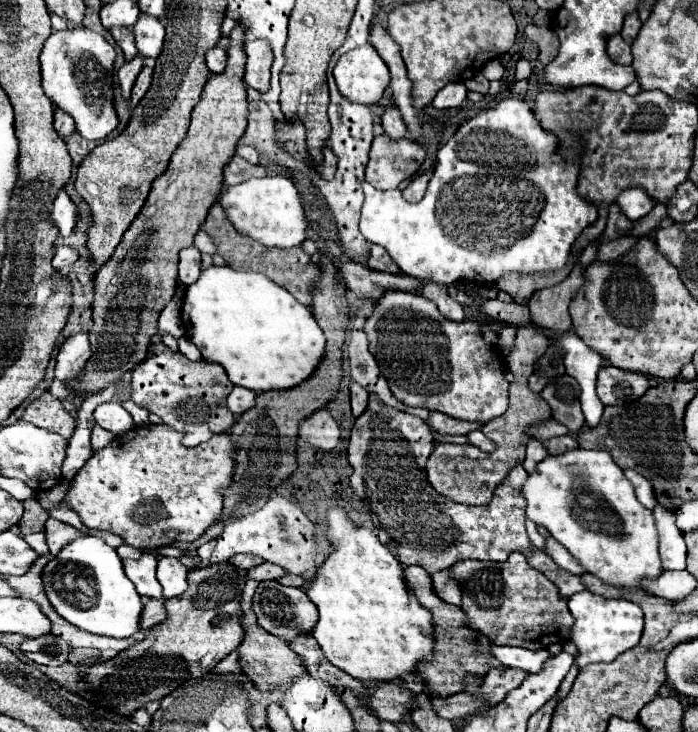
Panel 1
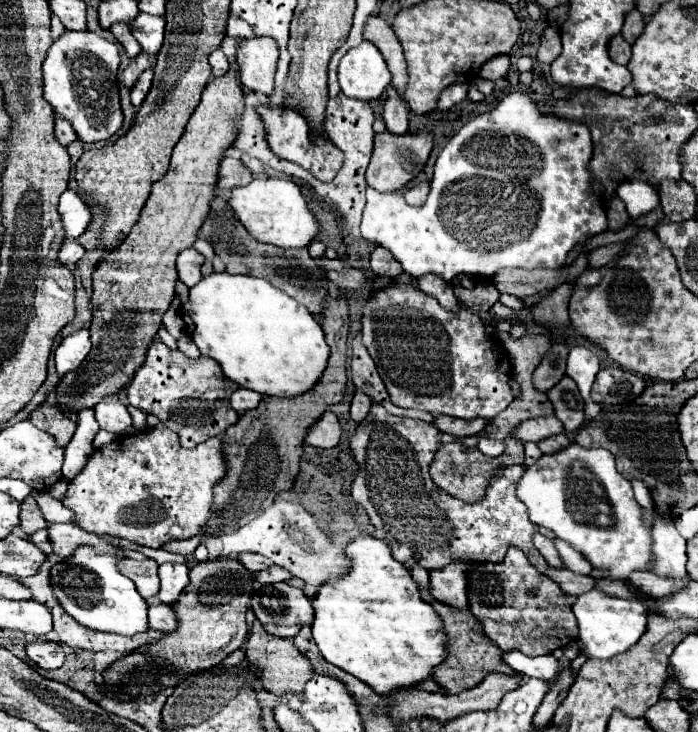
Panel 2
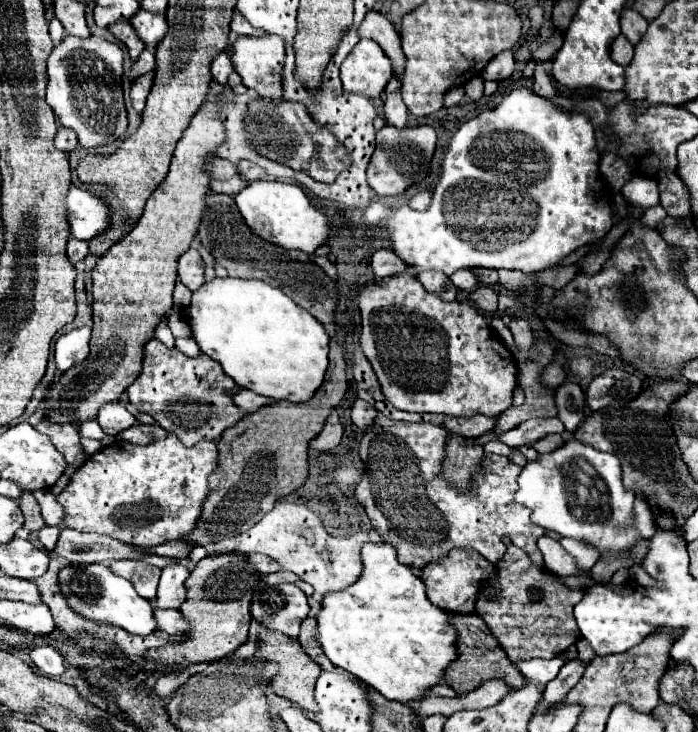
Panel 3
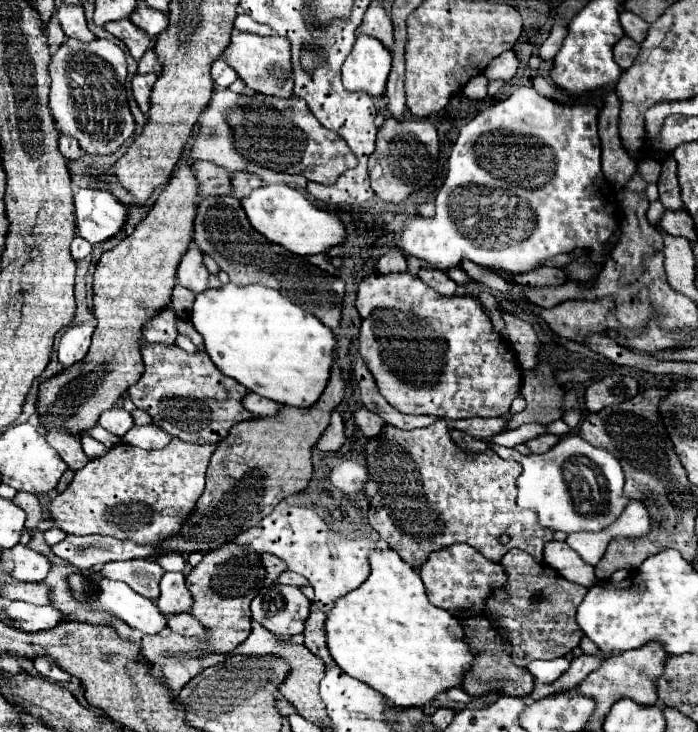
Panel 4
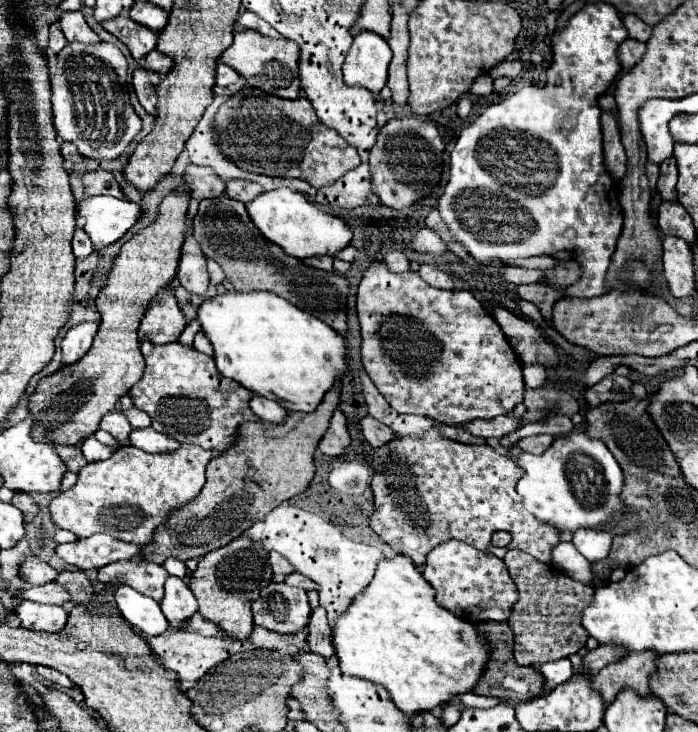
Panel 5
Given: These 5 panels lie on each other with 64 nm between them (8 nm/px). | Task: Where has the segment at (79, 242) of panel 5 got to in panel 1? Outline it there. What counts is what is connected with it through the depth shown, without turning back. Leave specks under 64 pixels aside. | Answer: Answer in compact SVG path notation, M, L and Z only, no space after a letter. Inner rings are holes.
M60 246L60 248L56 248L56 256L54 256L54 260L52 260L52 266L54 266L56 270L60 270L60 274L66 274L66 270L68 270L76 260L78 260L78 252L76 252L74 248L70 248L70 246Z

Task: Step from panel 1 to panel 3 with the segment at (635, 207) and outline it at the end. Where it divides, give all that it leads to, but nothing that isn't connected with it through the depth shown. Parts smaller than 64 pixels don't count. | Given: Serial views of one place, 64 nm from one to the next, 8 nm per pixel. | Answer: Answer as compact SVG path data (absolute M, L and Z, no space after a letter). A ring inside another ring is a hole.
M634 176L634 180L630 180L624 188L622 194L628 202L632 202L634 206L646 210L659 204L659 189L656 180L652 178L642 178L642 176Z

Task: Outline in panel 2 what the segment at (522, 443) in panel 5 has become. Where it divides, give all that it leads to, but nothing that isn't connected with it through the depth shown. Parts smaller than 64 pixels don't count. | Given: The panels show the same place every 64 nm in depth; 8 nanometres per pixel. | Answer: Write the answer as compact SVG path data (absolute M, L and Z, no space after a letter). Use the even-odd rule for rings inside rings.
M556 434L556 436L550 436L550 438L544 438L538 442L538 448L542 450L542 454L554 454L562 448L566 448L570 444L570 440L564 436L564 434Z

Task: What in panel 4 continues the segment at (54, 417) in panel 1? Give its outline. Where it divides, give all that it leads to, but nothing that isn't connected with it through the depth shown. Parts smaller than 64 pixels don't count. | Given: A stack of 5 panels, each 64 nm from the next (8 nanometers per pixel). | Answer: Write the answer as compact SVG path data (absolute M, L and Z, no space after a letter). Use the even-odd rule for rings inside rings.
M50 430L46 434L46 440L48 444L62 456L62 460L68 464L70 470L80 470L86 466L88 458L80 446L80 440L76 436L70 436L66 432L60 432L60 430Z

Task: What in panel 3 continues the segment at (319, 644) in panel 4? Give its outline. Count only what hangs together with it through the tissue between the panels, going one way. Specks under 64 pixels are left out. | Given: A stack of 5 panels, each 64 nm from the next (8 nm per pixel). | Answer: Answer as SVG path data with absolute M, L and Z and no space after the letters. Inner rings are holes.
M310 616L310 618L306 618L306 622L302 622L302 630L300 630L298 640L300 640L304 652L308 656L312 656L322 666L322 670L334 670L334 664L322 654L322 648L318 646L318 642L314 638L314 630L316 630L316 616Z

